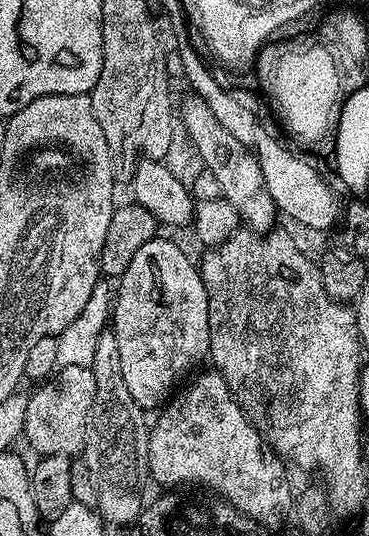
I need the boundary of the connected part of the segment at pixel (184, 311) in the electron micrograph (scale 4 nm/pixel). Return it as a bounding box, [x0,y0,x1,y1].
[113,236,210,412]

